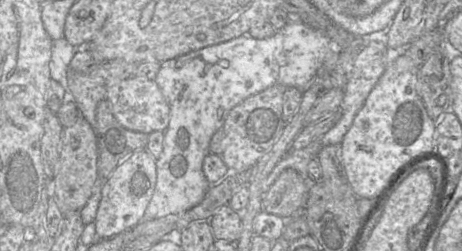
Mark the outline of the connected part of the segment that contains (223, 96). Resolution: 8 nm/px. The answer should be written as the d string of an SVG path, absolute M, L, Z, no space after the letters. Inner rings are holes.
M291 17L283 28L276 30L269 38L256 39L246 34L161 63L155 82L169 105L170 121L164 132L163 150L156 160L155 188L143 220L179 214L201 203L211 186L203 173L203 161L210 153L212 136L222 129L228 113L246 98L276 84L305 90L324 70L324 61L333 48L333 43L323 32ZM176 155L182 155L187 161L186 172L180 177L174 176L169 168L170 160Z

